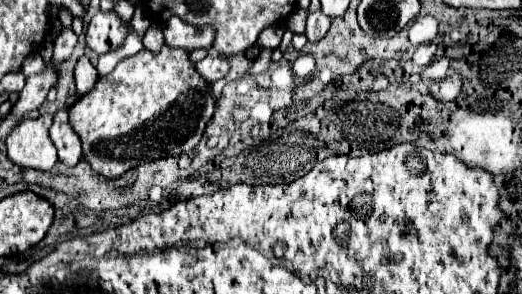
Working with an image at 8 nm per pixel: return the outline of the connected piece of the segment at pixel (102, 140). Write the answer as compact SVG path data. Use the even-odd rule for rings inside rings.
M164 44L160 52L142 48L138 54L120 60L110 74L100 76L96 86L70 106L68 114L72 128L82 140L84 160L102 178L116 180L126 170L144 162L190 152L200 142L206 124L214 116L214 110L216 98L212 94L212 84L198 74L196 64L190 60L190 52L170 50L170 46Z

